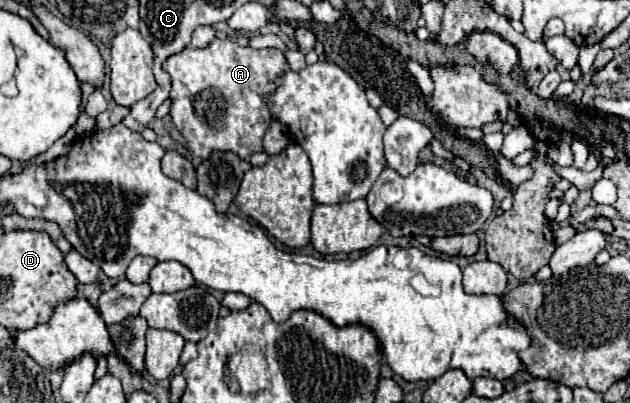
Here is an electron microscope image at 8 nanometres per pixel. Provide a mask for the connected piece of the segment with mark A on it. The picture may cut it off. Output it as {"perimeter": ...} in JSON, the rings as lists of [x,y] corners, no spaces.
{"perimeter":[[[214,38],[204,50],[184,48],[180,54],[170,56],[164,62],[164,70],[172,76],[172,120],[188,140],[194,156],[208,158],[214,150],[222,150],[250,160],[254,152],[264,150],[262,138],[272,122],[264,96],[272,94],[272,80],[288,70],[286,56],[278,48],[254,50],[250,46],[242,48],[228,38]]]}

